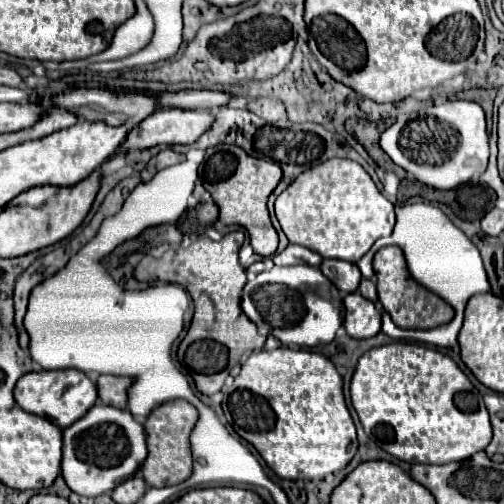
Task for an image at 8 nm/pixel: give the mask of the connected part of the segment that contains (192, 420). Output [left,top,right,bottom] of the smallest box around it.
[141,399,199,487]

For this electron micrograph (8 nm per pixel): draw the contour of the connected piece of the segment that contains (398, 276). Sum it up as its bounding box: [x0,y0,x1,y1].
[373,247,453,329]

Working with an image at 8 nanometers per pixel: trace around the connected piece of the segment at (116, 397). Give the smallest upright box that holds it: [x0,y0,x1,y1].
[97,375,133,409]

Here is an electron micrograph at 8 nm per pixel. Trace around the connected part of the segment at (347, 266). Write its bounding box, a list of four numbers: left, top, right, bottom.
[319,259,361,293]

